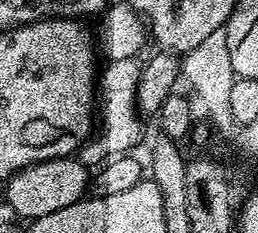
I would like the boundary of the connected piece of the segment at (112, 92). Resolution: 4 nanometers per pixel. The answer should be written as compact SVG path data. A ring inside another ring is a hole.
M127 59L108 63L105 68L98 75L98 130L78 152L80 162L89 169L99 168L109 157L131 152L144 139L140 131L120 131L120 123L130 122L132 114L135 116L138 111L136 86L140 84L141 64Z

